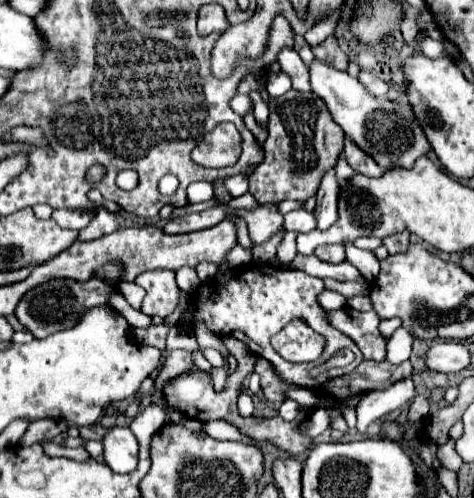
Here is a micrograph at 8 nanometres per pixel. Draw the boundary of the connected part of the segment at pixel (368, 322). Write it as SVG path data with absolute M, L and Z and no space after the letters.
M341 307L337 311L329 311L327 319L335 329L351 337L361 349L365 359L383 361L387 355L387 339L379 331L379 315L375 311L363 313L353 307Z

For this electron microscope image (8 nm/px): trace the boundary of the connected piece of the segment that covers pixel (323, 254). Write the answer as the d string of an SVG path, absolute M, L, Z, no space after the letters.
M323 245L315 251L315 255L327 263L341 263L345 261L345 247L343 245Z

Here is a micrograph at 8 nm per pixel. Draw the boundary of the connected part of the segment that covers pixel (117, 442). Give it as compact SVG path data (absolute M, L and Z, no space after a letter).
M111 427L103 439L103 461L115 473L129 473L137 467L139 445L129 427Z

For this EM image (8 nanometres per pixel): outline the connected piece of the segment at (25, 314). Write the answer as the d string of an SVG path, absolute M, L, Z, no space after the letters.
M101 279L47 281L47 285L37 285L35 289L31 289L31 293L27 293L27 297L23 297L23 301L19 301L19 307L15 307L15 317L37 339L43 339L43 337L47 337L55 331L73 327L83 317L83 313L87 309L97 307L97 305L107 305L109 303L107 297L109 297L111 291L113 289L107 287L105 281L101 281Z

